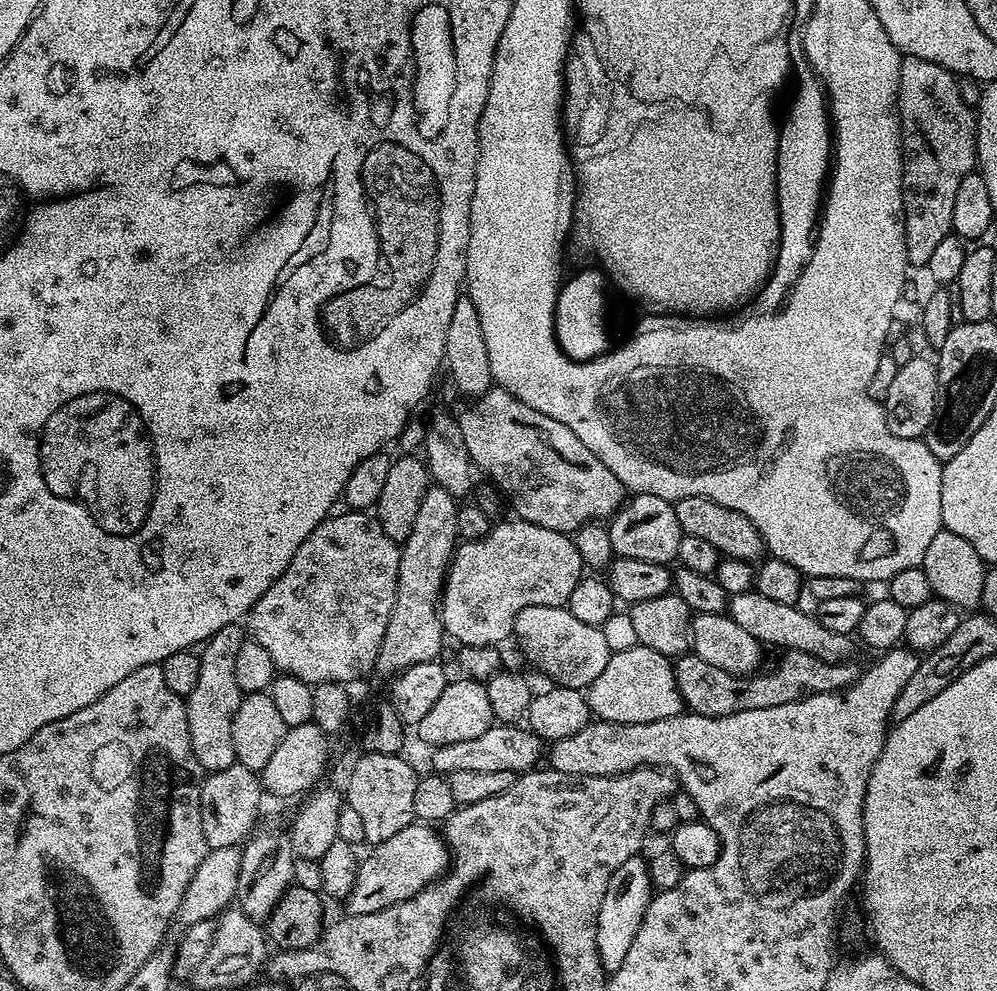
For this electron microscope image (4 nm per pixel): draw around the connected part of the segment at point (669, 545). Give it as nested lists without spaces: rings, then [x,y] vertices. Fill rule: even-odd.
[[[639,491],[625,499],[606,527],[613,553],[619,558],[638,558],[638,562],[671,565],[677,559],[679,542],[685,536],[678,526],[676,505],[669,497]]]

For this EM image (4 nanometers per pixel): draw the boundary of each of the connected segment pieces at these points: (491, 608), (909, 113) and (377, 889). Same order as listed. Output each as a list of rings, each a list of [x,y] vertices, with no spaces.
[[[519,518],[511,519],[505,524],[497,523],[482,538],[463,541],[452,554],[440,597],[440,621],[444,624],[445,633],[457,640],[457,645],[469,648],[500,646],[504,639],[512,636],[512,623],[518,610],[526,606],[565,607],[574,586],[578,586],[585,575],[585,562],[578,554],[578,546],[571,535],[546,530],[546,526]]]
[[[904,56],[898,101],[904,149],[904,229],[909,265],[926,266],[942,238],[952,232],[958,182],[977,167],[976,112],[962,102],[957,77],[934,62]]]
[[[419,822],[398,830],[394,838],[375,845],[368,857],[360,860],[352,892],[346,897],[347,915],[374,914],[383,908],[416,896],[428,884],[439,880],[450,867],[450,849],[435,827]]]

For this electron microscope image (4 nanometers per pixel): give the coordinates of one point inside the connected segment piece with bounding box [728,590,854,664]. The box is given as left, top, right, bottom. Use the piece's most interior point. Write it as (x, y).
(770, 622)

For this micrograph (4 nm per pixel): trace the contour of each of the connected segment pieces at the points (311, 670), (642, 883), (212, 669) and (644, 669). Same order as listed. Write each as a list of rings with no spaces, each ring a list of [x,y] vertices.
[[[344,510],[341,516],[336,515],[329,515],[298,546],[290,566],[258,598],[246,617],[247,635],[269,652],[277,673],[302,678],[302,682],[313,686],[322,682],[348,686],[351,680],[375,669],[398,590],[401,545],[390,539],[379,519],[367,511]]]
[[[643,855],[632,856],[610,878],[610,886],[606,886],[606,898],[602,898],[602,906],[598,910],[596,923],[596,941],[598,942],[598,958],[602,962],[605,973],[611,974],[622,966],[630,942],[634,942],[634,934],[638,934],[638,926],[642,926],[642,918],[651,902],[654,889],[648,873],[648,860]]]
[[[239,623],[222,626],[222,630],[211,636],[198,652],[198,683],[194,690],[190,690],[184,709],[190,726],[190,746],[194,746],[194,758],[198,758],[205,773],[226,770],[236,763],[234,714],[238,714],[242,693],[234,679],[234,658],[238,658],[238,649],[244,645],[245,639],[245,629]]]
[[[641,644],[630,650],[611,653],[606,670],[602,670],[602,674],[588,685],[586,699],[596,720],[609,720],[615,724],[658,722],[685,711],[673,661]]]

